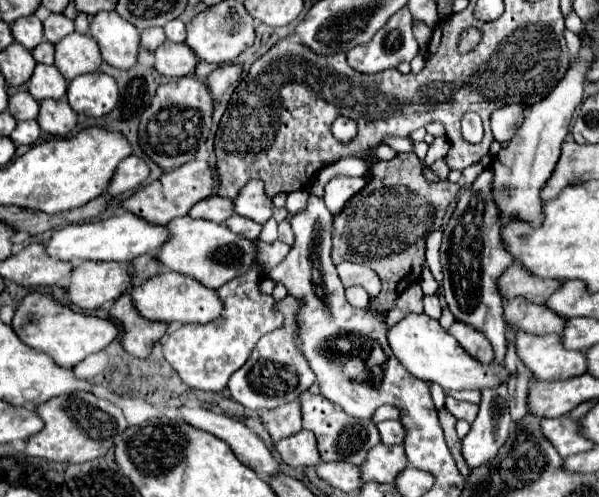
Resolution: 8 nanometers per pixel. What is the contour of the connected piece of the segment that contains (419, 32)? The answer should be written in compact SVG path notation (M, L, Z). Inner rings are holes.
M414 20L414 36L420 44L420 50L426 52L426 44L428 44L428 32L426 32L426 26L420 22L420 20Z

